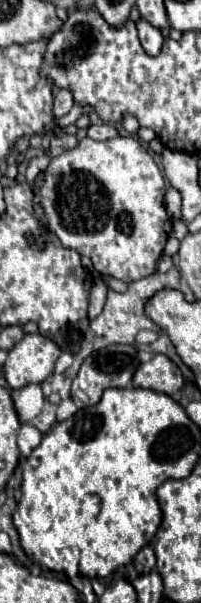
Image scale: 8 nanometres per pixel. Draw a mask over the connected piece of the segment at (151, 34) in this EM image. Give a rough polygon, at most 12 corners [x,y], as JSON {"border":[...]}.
{"border":[[145,20],[137,22],[141,46],[157,56],[163,34]]}

